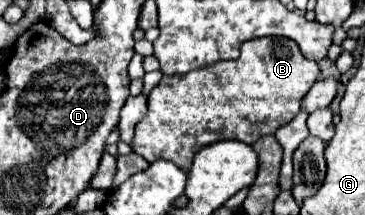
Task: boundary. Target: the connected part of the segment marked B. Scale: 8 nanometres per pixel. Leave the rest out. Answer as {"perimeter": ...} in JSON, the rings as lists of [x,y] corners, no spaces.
{"perimeter":[[[263,37],[251,39],[241,45],[241,57],[237,61],[217,61],[203,69],[189,71],[185,75],[161,77],[159,85],[149,93],[147,115],[137,123],[133,137],[133,151],[145,157],[149,163],[157,159],[167,159],[179,169],[189,171],[193,155],[219,139],[237,139],[253,145],[259,137],[273,135],[279,127],[287,125],[299,113],[299,101],[317,81],[319,65],[305,59],[295,41],[287,37]]]}

